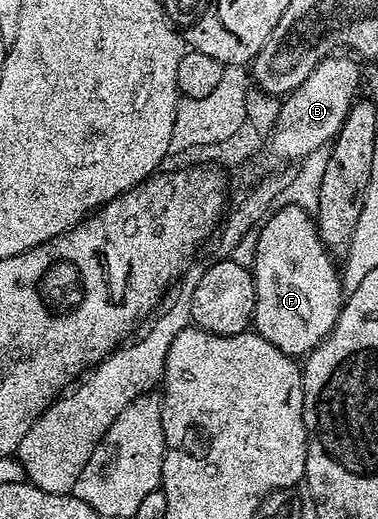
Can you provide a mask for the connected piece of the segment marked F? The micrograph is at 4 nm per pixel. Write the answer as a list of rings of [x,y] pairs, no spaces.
[[[295,204],[271,211],[257,234],[252,265],[256,286],[253,331],[284,354],[305,358],[325,340],[342,313],[344,293],[335,257],[318,237],[315,217]]]

